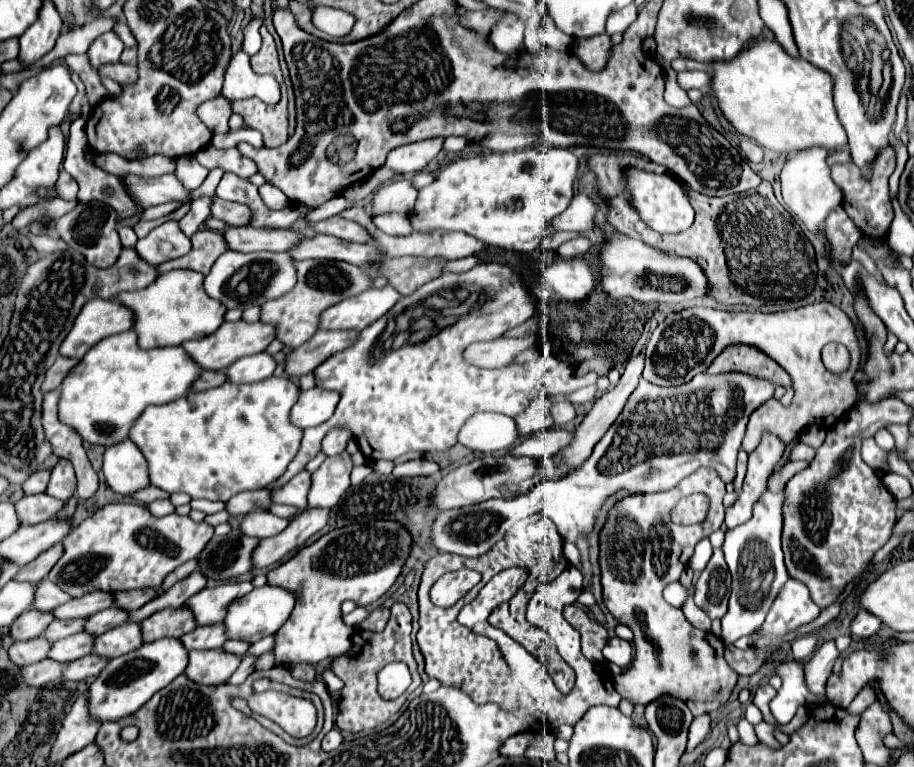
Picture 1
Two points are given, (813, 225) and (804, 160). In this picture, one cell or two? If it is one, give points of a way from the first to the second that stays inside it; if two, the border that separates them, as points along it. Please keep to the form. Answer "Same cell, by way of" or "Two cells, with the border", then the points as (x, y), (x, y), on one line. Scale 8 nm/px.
Same cell, by way of (810, 193)

